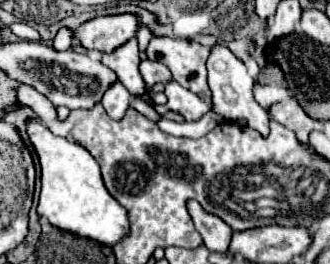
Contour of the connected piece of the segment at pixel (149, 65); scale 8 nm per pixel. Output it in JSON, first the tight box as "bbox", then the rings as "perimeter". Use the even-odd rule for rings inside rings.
{"bbox":[139,58,173,100],"perimeter":[[[149,58],[141,60],[141,64],[139,64],[139,72],[141,72],[143,82],[145,82],[145,92],[139,96],[141,100],[151,98],[151,94],[153,94],[153,86],[155,86],[157,82],[167,84],[167,82],[173,80],[173,78],[171,78],[171,70],[167,70],[167,66],[163,66],[161,62],[151,62]]]}

